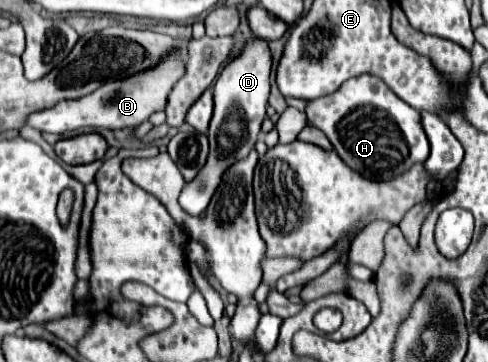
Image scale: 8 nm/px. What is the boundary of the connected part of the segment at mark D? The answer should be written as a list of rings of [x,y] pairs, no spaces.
[[[253,39],[245,45],[243,53],[233,59],[217,77],[215,81],[215,111],[213,119],[209,123],[209,157],[199,175],[193,181],[187,181],[181,195],[179,205],[191,213],[199,215],[205,211],[207,203],[211,201],[215,189],[221,183],[223,173],[227,167],[231,167],[235,161],[241,161],[247,157],[247,153],[255,147],[257,135],[261,131],[261,121],[265,117],[267,99],[269,99],[269,73],[271,73],[271,53],[265,41]]]

